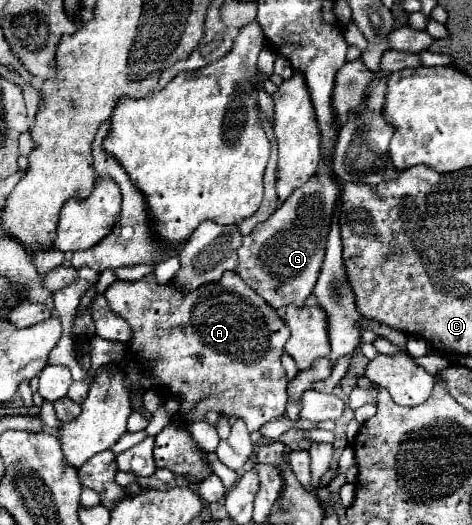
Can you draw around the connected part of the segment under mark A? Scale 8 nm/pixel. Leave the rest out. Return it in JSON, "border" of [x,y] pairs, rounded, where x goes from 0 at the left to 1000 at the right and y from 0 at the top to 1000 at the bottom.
{"border":[[[477,518],[472,530],[464,537],[451,537],[443,545],[426,545],[422,552],[388,564],[375,549],[367,545],[337,545],[324,530],[324,522],[311,522],[307,530],[299,533],[286,533],[286,537],[239,537],[227,552],[222,552],[222,568],[235,583],[235,590],[252,602],[261,602],[273,621],[282,625],[282,648],[273,651],[282,663],[286,663],[286,674],[290,674],[290,686],[299,693],[303,705],[320,709],[337,728],[341,728],[341,747],[345,750],[362,750],[362,754],[379,754],[383,758],[383,777],[379,777],[379,792],[383,800],[392,804],[392,819],[400,823],[400,804],[405,800],[434,800],[434,785],[439,781],[456,781],[464,789],[477,789],[477,792],[502,792],[502,796],[515,796],[523,804],[523,819],[528,823],[540,823],[549,819],[561,804],[570,800],[583,800],[591,792],[604,789],[604,770],[608,770],[608,712],[595,697],[595,674],[600,674],[600,659],[604,659],[604,648],[612,644],[612,629],[604,625],[600,610],[587,602],[587,594],[544,560],[536,556],[498,518]]]}

